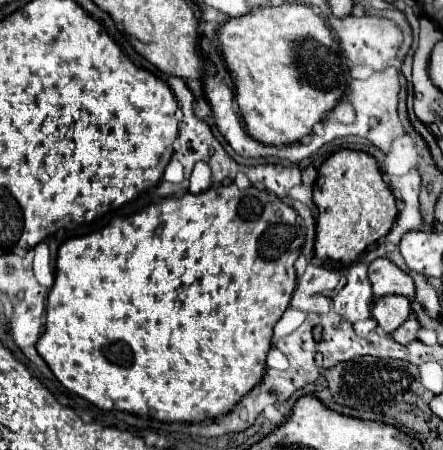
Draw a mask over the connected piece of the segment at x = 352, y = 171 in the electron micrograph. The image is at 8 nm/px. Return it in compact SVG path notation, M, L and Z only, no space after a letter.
M338 150L324 160L314 182L314 204L318 208L314 252L326 266L332 268L344 268L352 264L370 244L378 242L384 234L388 234L388 228L392 228L392 220L396 220L396 200L388 184L382 180L376 160L364 152Z

